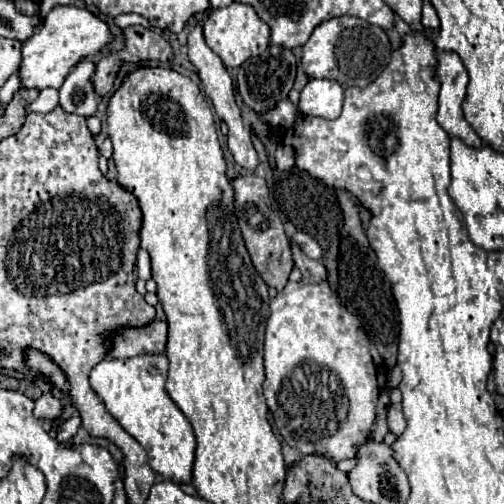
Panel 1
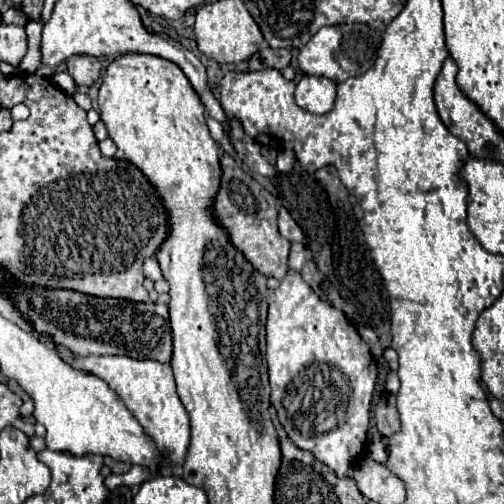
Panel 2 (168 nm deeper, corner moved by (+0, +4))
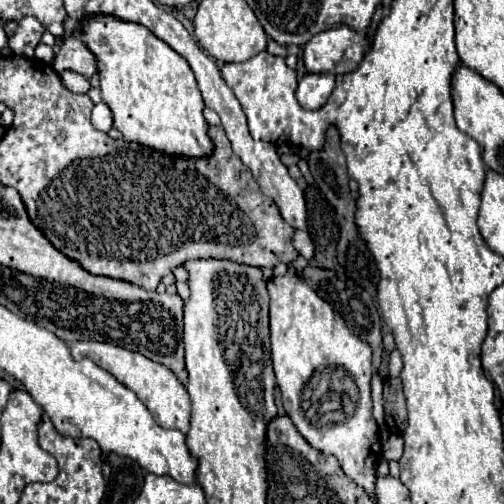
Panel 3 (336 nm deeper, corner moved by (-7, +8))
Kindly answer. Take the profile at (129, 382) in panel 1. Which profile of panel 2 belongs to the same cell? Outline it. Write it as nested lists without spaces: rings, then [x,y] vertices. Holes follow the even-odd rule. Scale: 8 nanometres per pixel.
[[[79,356],[73,362],[73,368],[93,372],[93,376],[105,380],[109,388],[117,392],[125,408],[129,408],[133,418],[143,426],[143,432],[155,442],[157,452],[165,456],[167,462],[183,466],[191,438],[189,414],[175,392],[175,380],[169,364],[161,364],[157,360],[135,360],[129,356]]]

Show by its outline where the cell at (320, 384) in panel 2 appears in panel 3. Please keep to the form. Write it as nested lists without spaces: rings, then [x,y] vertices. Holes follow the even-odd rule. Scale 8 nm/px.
[[[296,272],[268,282],[270,348],[282,404],[310,446],[334,454],[344,474],[376,502],[376,462],[382,456],[378,424],[372,418],[372,348],[354,336]]]

